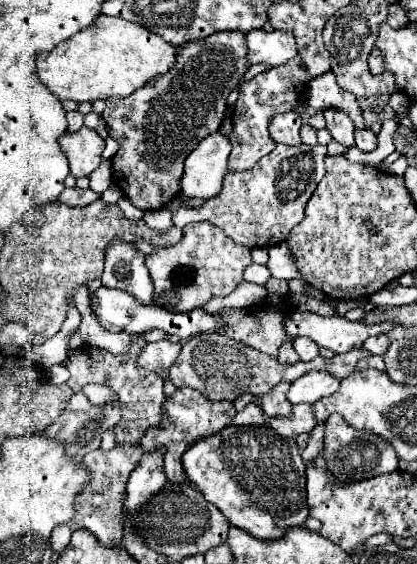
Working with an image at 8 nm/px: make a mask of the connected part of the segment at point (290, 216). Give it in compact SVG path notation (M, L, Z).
M276 145L276 149L272 153L268 153L266 157L262 157L252 169L226 173L222 191L216 197L208 199L202 207L196 207L196 209L182 207L180 195L176 195L170 203L166 203L166 207L172 211L172 221L180 229L194 221L210 221L212 225L220 227L228 237L232 237L236 243L240 243L244 247L250 247L250 249L272 247L272 245L286 241L290 229L304 219L304 207L306 207L308 199L312 197L316 185L324 177L324 157L326 157L326 147L322 147L322 145L314 145L314 147L310 147L310 145L298 145L298 147Z

